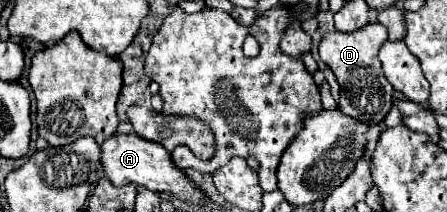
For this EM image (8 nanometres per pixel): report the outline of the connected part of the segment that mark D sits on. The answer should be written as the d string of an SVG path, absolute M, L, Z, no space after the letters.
M373 22L355 32L331 30L319 42L319 56L333 70L333 74L337 76L337 82L341 86L339 108L345 110L345 114L355 116L361 122L369 122L369 124L383 122L383 118L387 116L387 112L393 104L393 100L391 100L393 86L383 76L381 62L377 58L377 50L379 50L381 42L385 42L385 40L387 40L387 28L379 22Z

